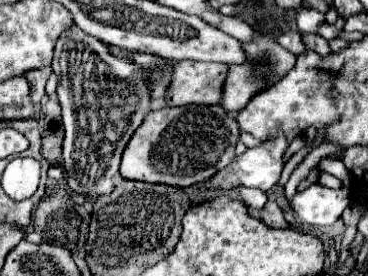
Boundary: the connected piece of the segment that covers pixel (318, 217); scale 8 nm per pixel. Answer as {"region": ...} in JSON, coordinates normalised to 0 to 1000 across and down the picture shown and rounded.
{"region":[[[851,667],[834,688],[802,696],[791,725],[791,761],[807,797],[845,819],[899,819],[927,783],[927,768],[954,732],[954,696],[943,681],[899,688],[872,667]]]}

